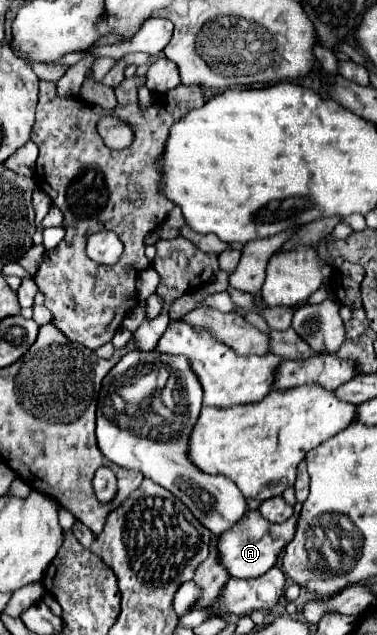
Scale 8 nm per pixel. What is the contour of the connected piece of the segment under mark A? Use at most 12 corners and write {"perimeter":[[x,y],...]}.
{"perimeter":[[247,511],[217,543],[229,575],[267,573],[299,515],[277,525]]}

